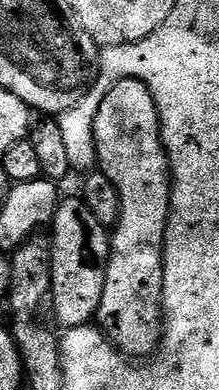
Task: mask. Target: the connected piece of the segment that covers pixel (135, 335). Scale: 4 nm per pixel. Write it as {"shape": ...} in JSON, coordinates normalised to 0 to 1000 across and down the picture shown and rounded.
{"shape":[[[580,203],[525,213],[507,233],[434,274],[416,300],[416,372],[443,379],[457,441],[525,469],[553,510],[553,559],[507,597],[489,674],[489,715],[470,726],[470,767],[438,821],[502,874],[594,921],[680,921],[735,890],[753,859],[753,595],[772,569],[772,523],[790,467],[772,441],[772,397],[735,354],[735,308],[694,228],[648,208]]]}

